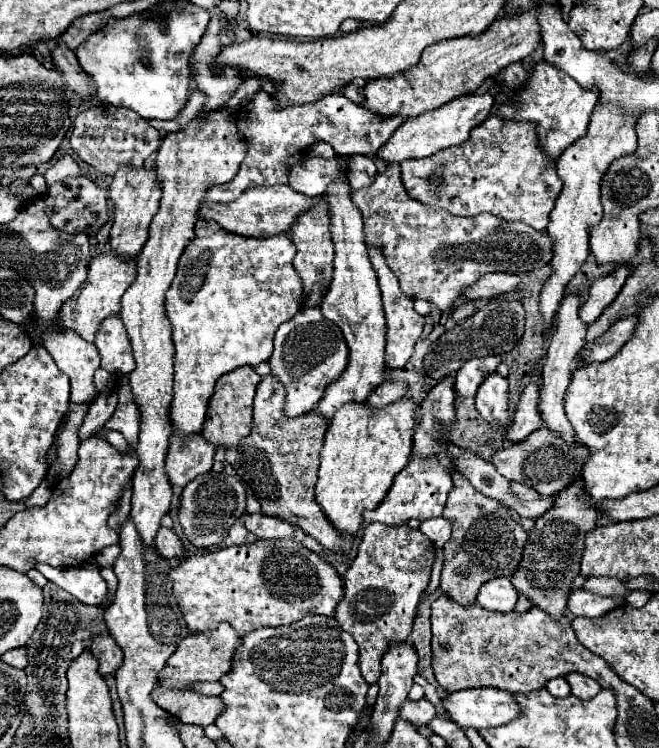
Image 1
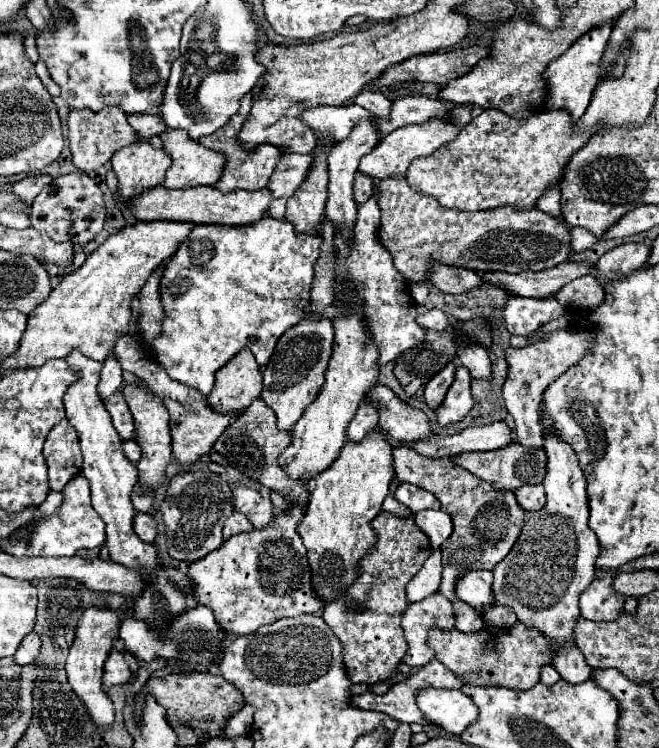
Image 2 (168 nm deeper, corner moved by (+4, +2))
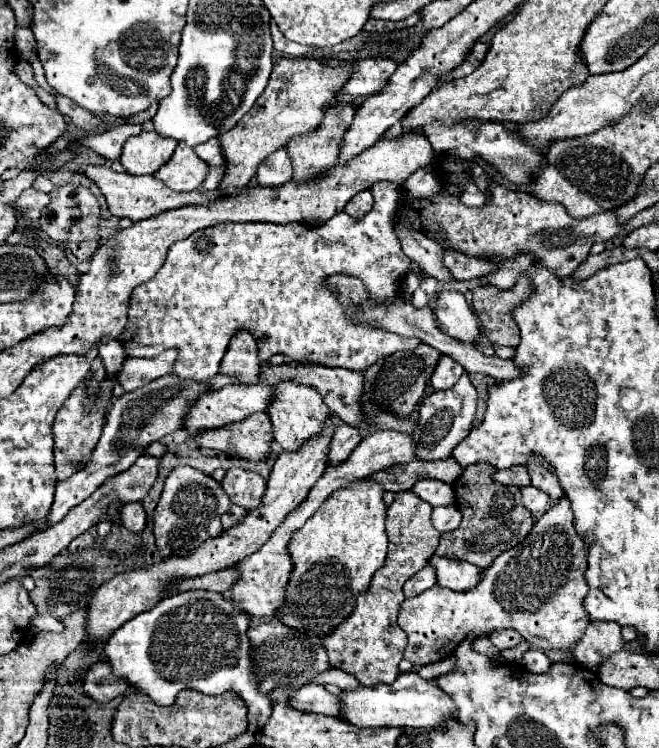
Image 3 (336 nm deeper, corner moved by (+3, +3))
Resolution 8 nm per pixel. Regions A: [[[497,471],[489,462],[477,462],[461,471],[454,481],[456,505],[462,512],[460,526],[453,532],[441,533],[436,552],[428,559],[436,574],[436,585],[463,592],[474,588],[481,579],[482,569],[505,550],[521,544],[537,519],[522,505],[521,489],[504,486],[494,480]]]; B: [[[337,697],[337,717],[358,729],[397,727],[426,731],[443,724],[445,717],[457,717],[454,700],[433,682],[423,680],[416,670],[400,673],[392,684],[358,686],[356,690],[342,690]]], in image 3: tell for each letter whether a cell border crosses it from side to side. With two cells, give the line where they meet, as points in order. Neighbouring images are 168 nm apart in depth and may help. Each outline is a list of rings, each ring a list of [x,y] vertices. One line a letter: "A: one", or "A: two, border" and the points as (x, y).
A: two, border (435, 553), (469, 561), (481, 569)
B: one

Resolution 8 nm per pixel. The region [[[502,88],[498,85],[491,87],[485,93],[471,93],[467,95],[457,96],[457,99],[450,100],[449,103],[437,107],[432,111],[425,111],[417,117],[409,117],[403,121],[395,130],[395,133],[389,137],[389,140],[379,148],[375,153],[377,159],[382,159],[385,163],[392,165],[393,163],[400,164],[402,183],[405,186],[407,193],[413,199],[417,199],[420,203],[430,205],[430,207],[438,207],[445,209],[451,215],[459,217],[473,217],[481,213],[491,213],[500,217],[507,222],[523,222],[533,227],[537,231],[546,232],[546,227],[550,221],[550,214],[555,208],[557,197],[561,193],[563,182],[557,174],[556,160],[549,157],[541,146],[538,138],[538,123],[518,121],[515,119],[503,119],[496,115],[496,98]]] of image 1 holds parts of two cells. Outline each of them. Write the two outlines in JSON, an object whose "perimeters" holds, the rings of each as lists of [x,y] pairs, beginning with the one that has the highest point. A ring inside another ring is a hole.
{"perimeters":[[[[496,85],[485,93],[460,95],[457,96],[457,99],[450,100],[449,103],[445,103],[437,109],[425,111],[417,117],[407,118],[389,137],[389,140],[379,148],[375,157],[390,165],[393,163],[401,164],[408,162],[409,159],[424,158],[449,147],[461,145],[469,139],[473,127],[483,123],[488,115],[495,111],[496,98],[500,91],[502,91],[502,88]]],[[[492,111],[483,123],[473,127],[469,139],[461,145],[424,158],[409,159],[400,164],[400,169],[407,193],[420,203],[445,209],[459,217],[491,213],[507,222],[527,223],[541,232],[546,232],[551,211],[563,187],[562,179],[557,174],[556,160],[541,150],[538,123],[503,119],[496,115],[496,111]]]]}

